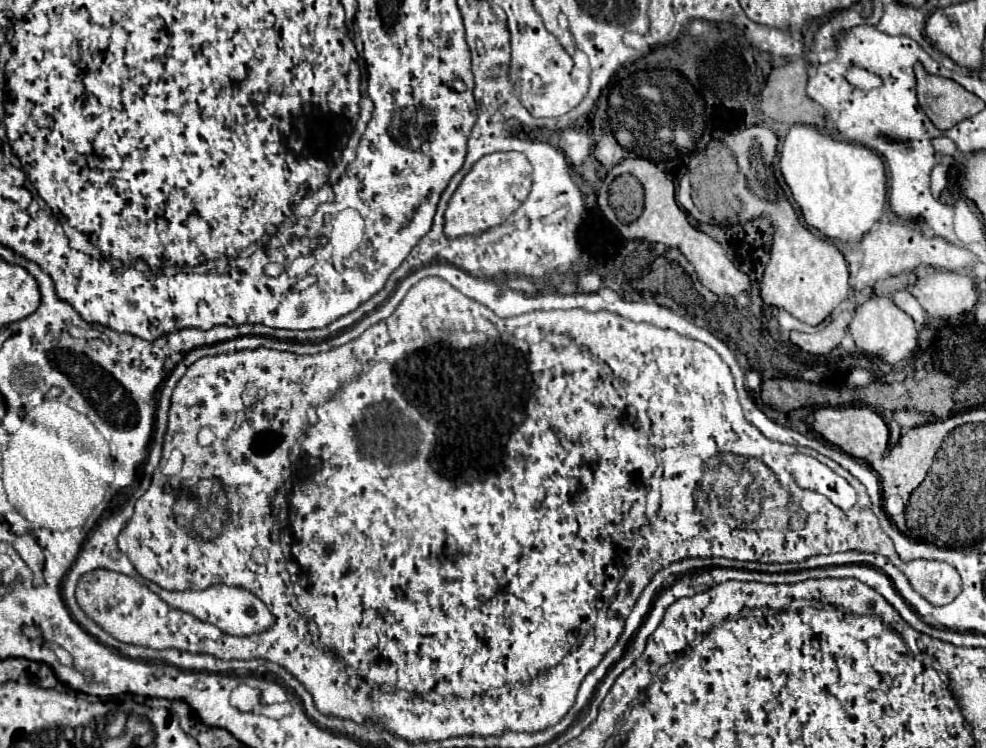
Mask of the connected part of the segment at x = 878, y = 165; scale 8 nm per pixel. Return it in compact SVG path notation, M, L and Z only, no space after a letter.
M794 124L780 146L780 170L806 224L826 238L858 242L884 212L884 164L880 156L866 146L834 142L814 126Z

